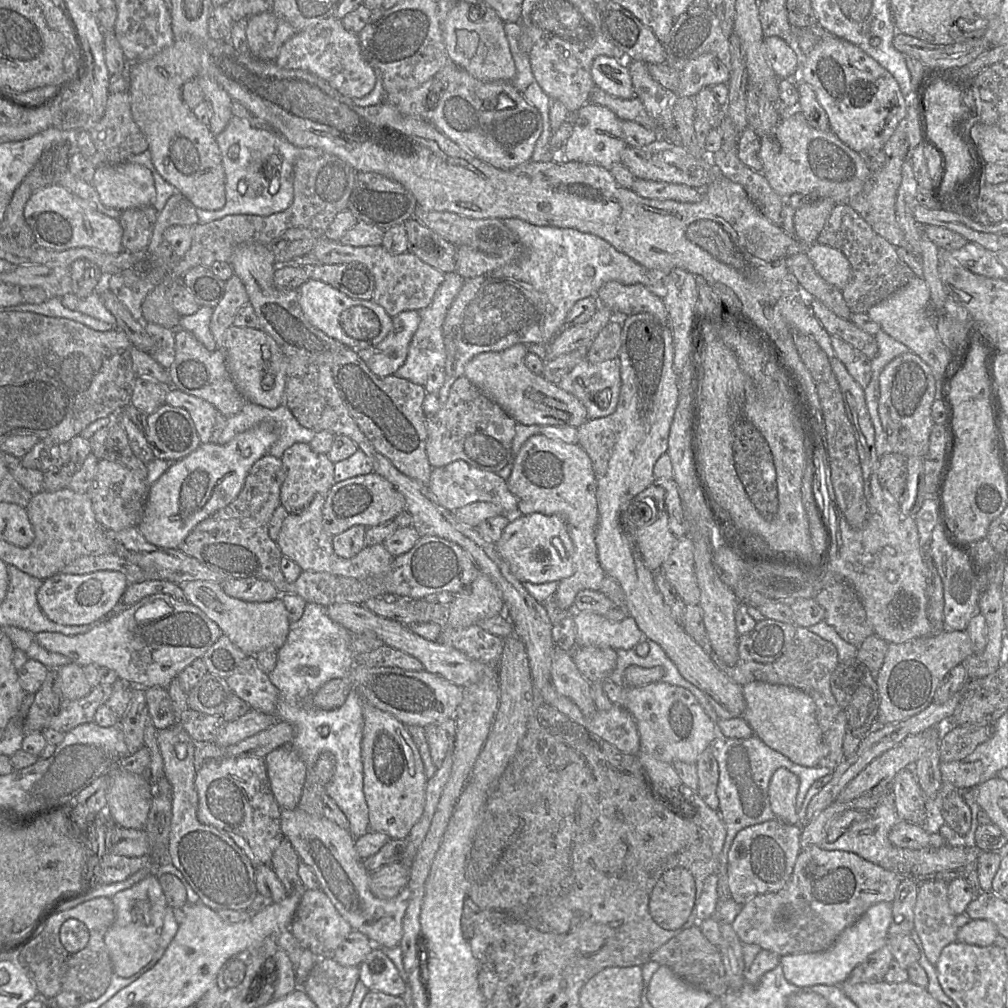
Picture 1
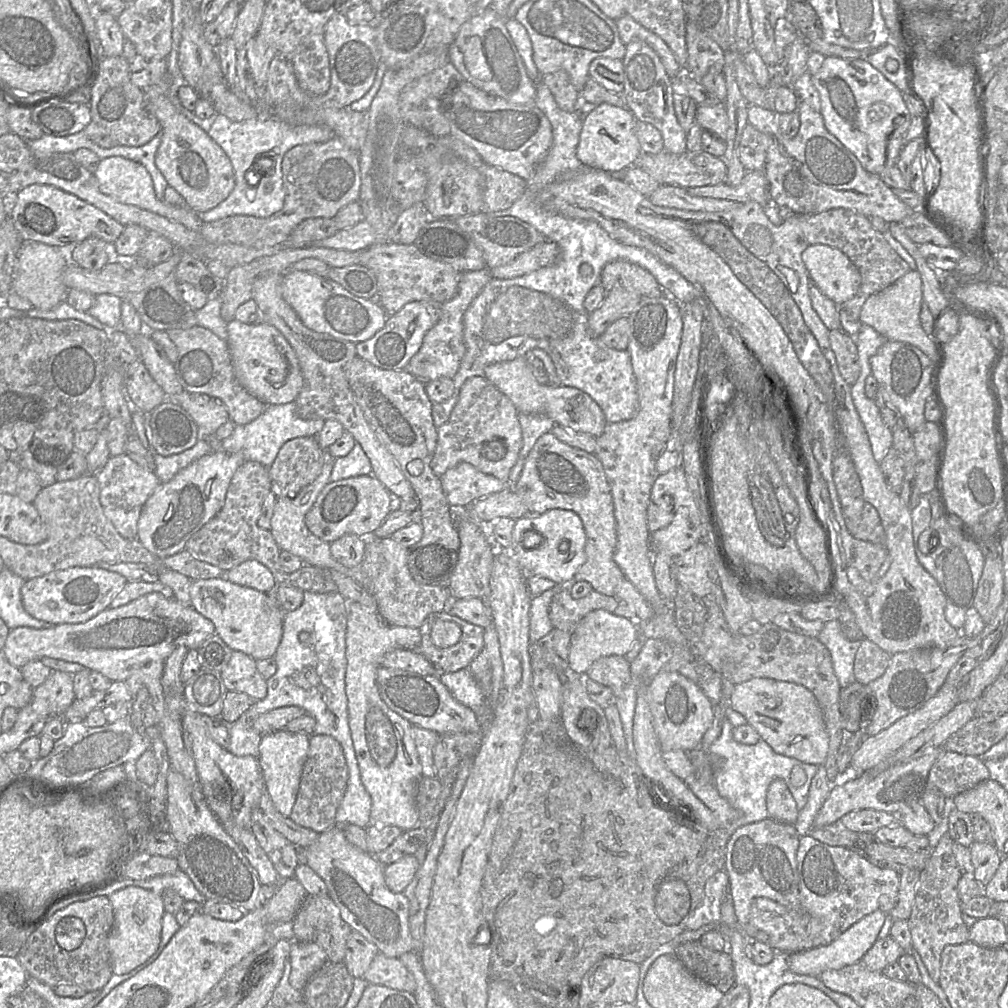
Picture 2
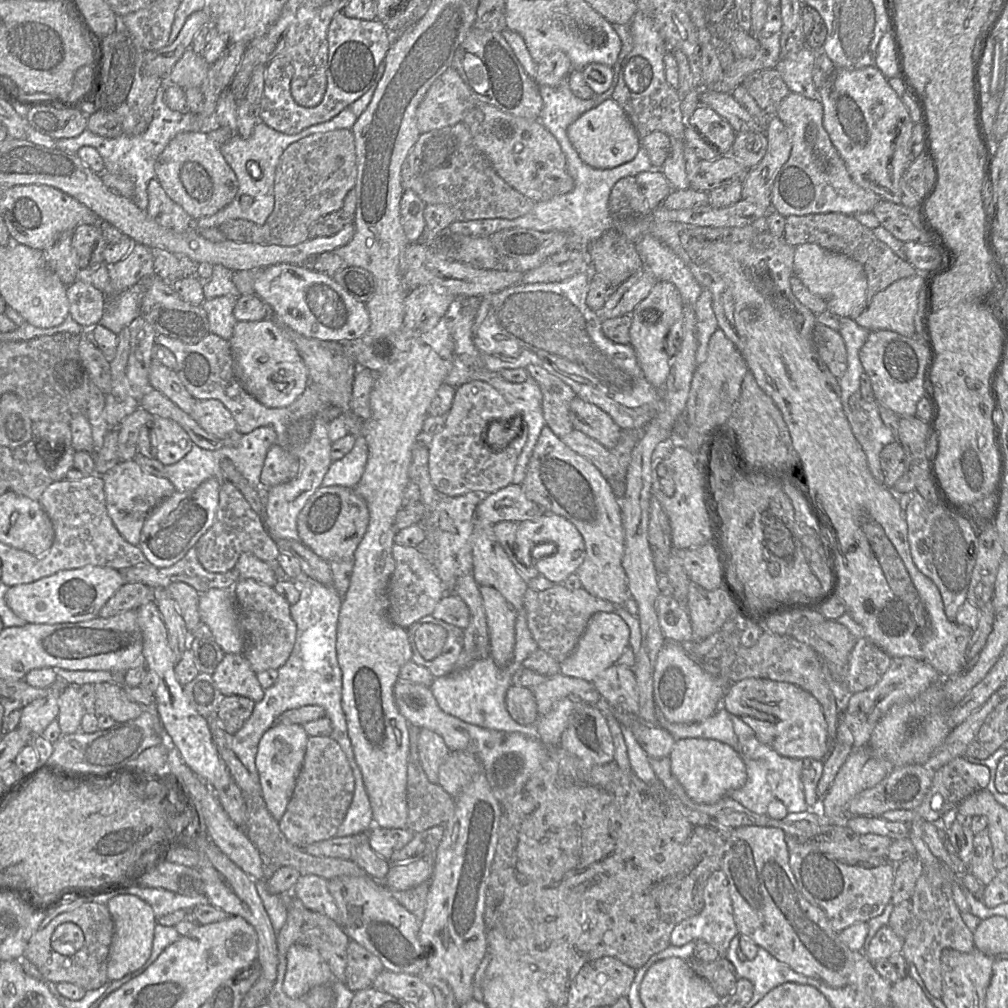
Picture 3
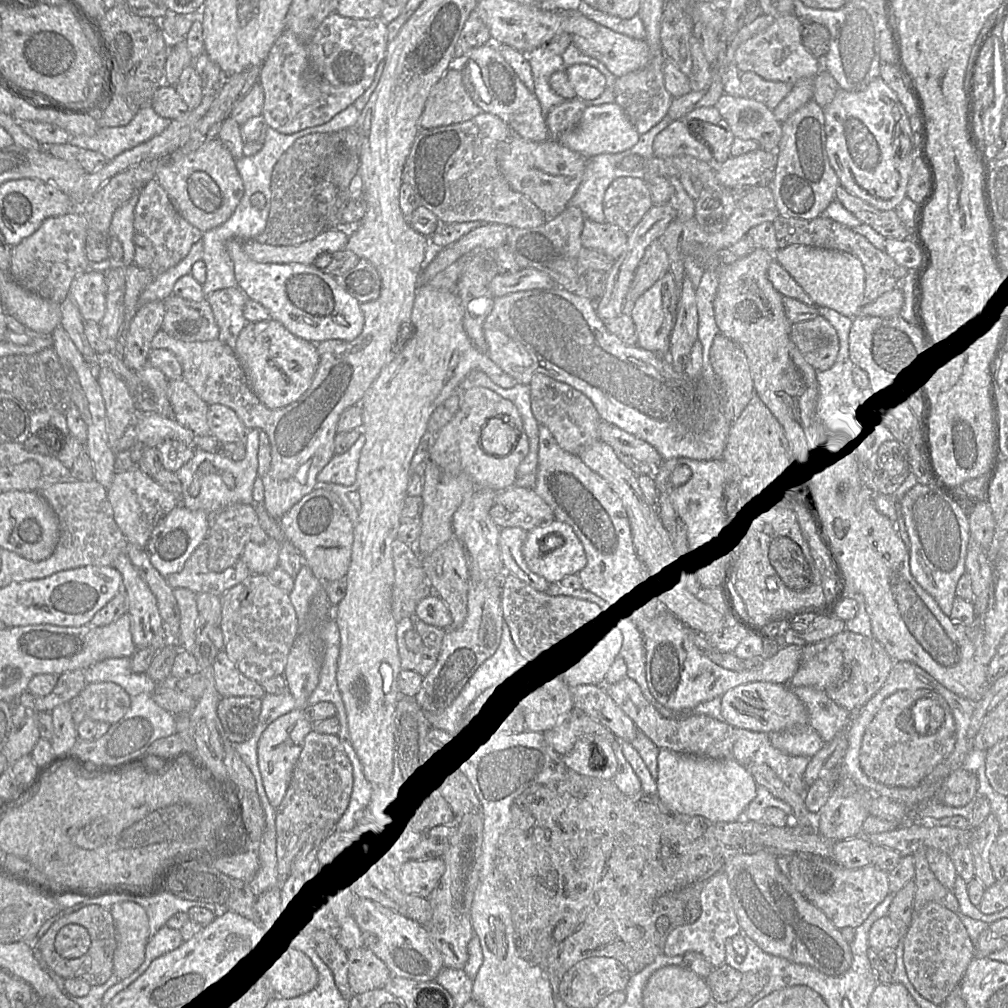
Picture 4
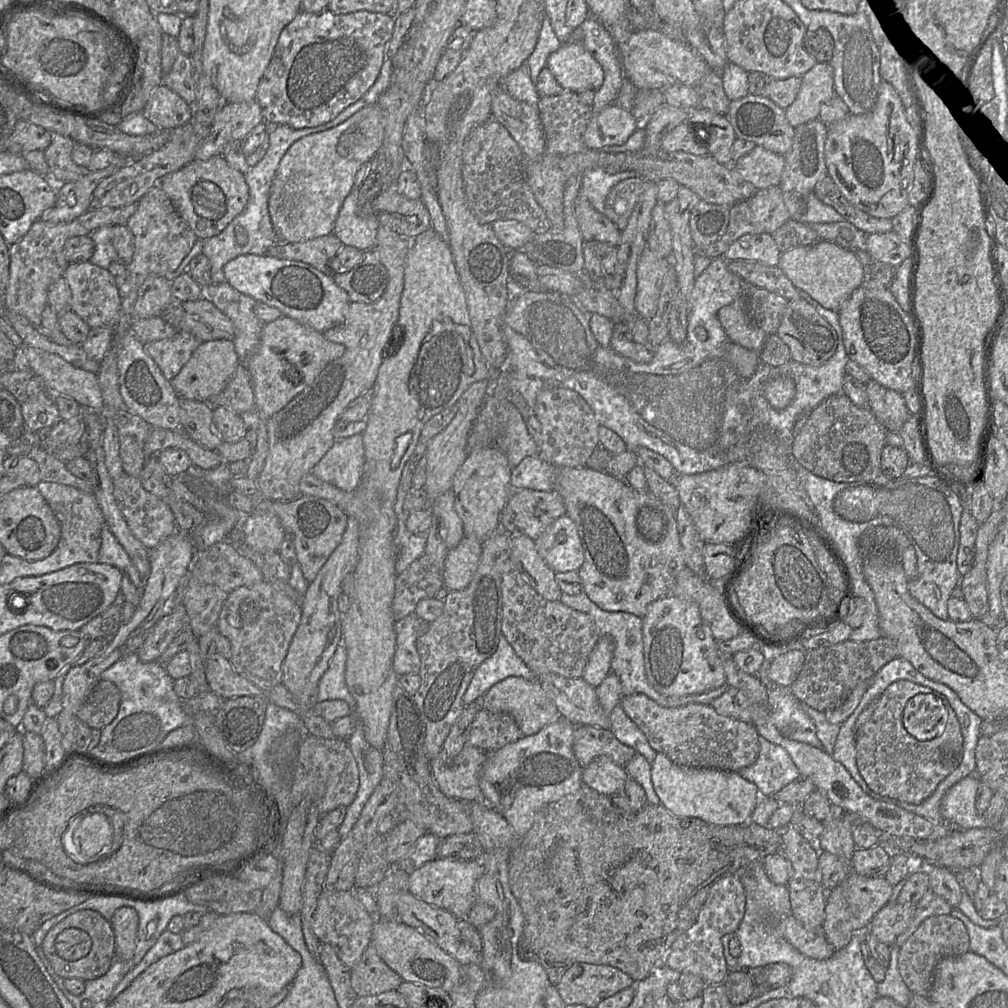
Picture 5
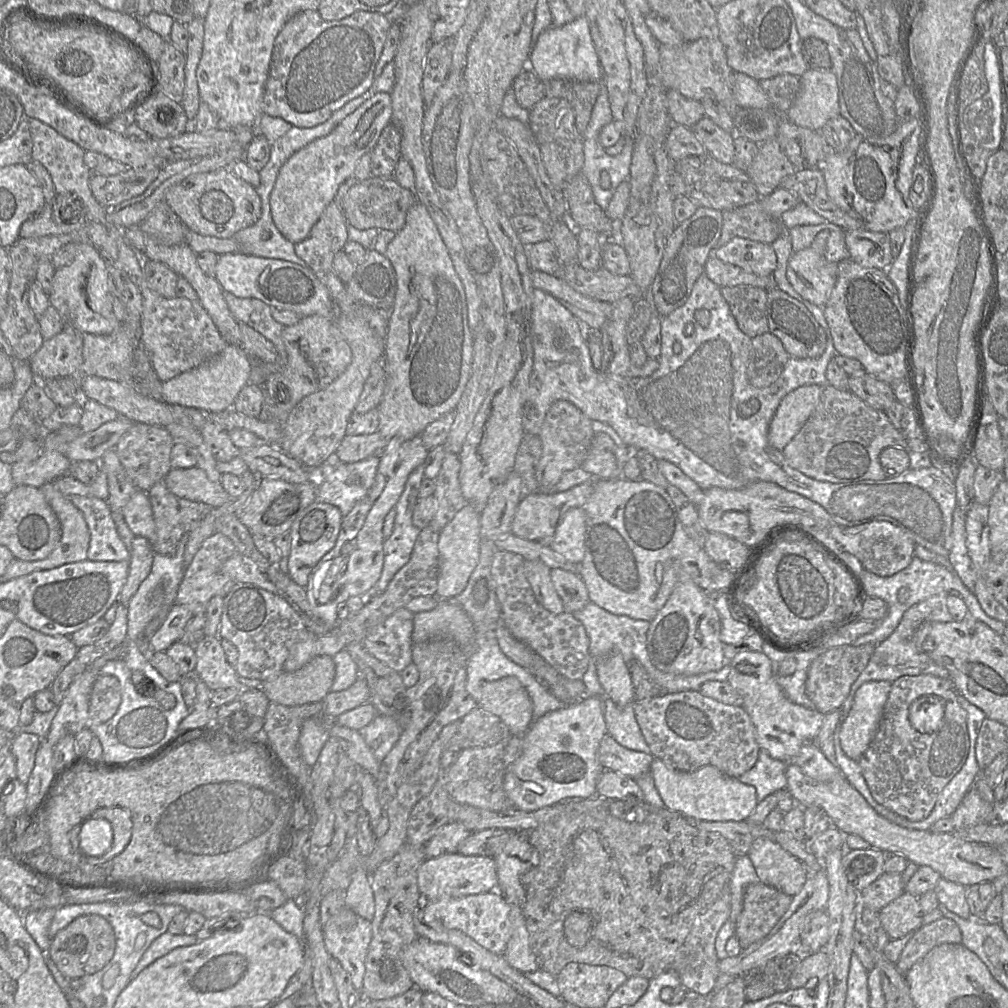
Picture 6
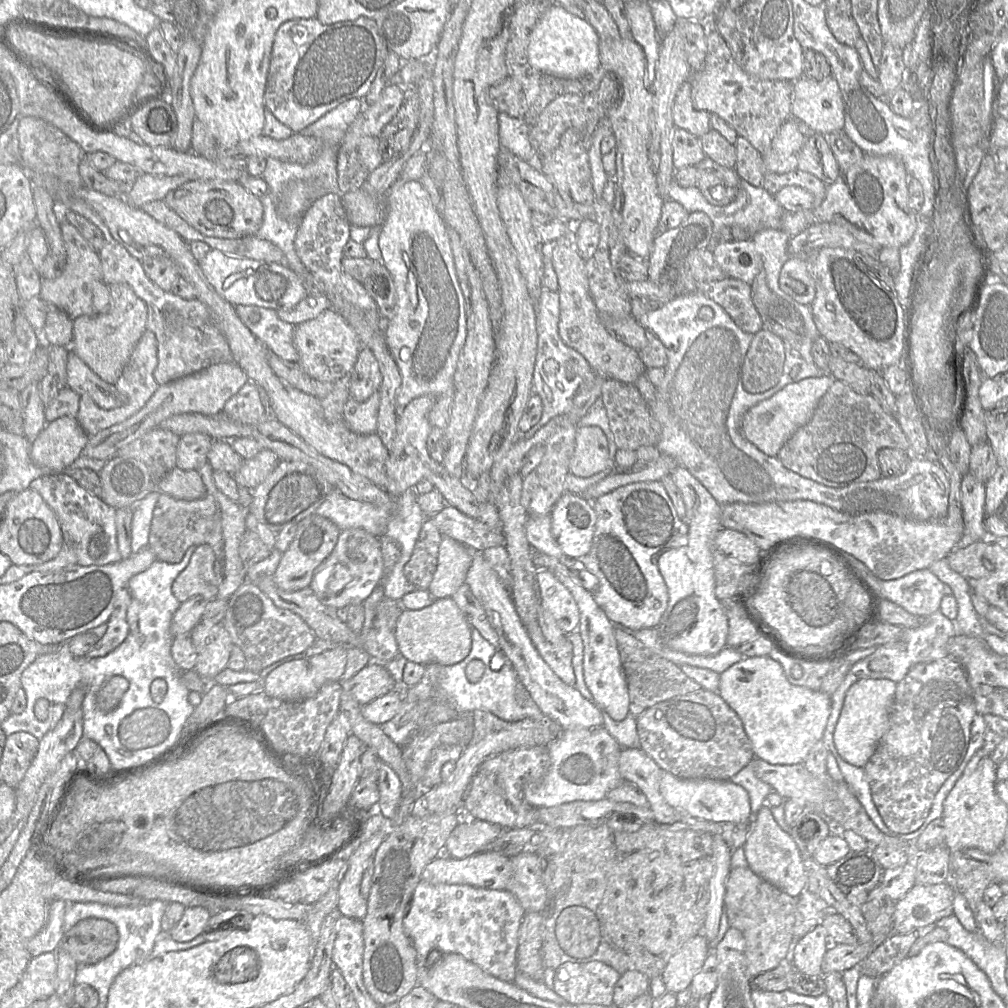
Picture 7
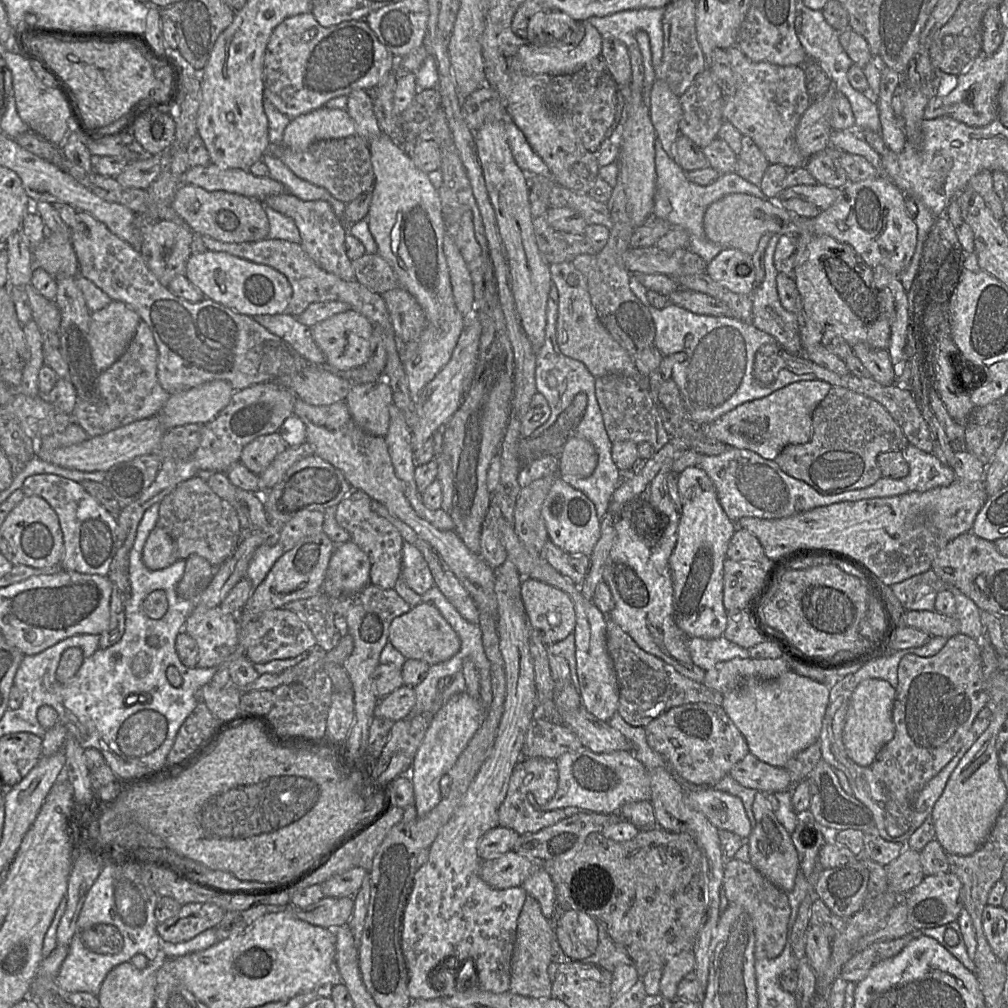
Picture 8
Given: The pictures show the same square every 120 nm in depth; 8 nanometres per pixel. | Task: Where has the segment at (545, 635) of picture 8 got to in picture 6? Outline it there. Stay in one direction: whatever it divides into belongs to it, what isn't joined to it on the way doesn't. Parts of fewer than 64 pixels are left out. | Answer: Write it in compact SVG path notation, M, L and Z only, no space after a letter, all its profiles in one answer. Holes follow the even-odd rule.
M560 568L551 570L551 581L562 600L564 611L575 613L589 602L588 591L582 578L576 573Z

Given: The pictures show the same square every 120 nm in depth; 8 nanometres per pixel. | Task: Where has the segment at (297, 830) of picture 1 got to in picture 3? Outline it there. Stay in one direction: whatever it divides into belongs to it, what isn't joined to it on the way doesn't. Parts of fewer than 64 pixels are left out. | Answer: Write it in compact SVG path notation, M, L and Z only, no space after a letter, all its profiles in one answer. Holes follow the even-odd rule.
M339 876L328 880L328 890L340 912L339 925L350 940L377 956L384 969L418 976L427 967L420 944L420 921L384 890L385 884L369 876Z

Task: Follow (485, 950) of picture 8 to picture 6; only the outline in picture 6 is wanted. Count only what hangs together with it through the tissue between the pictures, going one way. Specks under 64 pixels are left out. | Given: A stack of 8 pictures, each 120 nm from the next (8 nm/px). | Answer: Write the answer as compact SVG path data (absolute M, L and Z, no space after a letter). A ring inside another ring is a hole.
M499 891L459 898L423 900L421 906L426 920L437 919L447 928L462 931L490 952L503 954L511 936L510 905Z

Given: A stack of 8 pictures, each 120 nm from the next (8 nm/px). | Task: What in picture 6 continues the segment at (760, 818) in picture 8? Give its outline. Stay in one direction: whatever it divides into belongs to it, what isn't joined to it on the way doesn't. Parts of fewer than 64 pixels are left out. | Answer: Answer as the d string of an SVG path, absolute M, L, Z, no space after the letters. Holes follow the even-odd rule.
M755 839L748 856L762 883L791 897L801 890L808 878L802 863L771 839Z

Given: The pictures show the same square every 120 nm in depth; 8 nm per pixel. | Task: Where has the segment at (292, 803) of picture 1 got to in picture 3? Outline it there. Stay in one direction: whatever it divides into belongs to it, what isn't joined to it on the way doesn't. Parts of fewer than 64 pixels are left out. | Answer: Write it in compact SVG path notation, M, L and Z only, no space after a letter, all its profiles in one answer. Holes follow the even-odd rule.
M276 722L262 735L256 754L256 767L260 777L262 797L275 820L285 813L292 797L296 779L303 763L309 735L301 724Z

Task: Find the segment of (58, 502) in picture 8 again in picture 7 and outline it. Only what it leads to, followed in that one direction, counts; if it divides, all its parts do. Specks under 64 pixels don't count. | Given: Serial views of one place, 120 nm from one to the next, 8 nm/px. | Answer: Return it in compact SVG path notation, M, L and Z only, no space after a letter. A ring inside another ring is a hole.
M66 473L49 474L30 483L29 488L37 491L57 516L64 543L72 547L81 566L102 566L120 561L117 546L115 509L100 497L90 494Z

